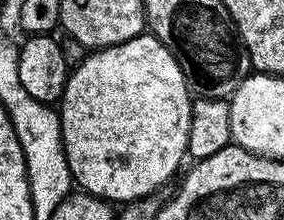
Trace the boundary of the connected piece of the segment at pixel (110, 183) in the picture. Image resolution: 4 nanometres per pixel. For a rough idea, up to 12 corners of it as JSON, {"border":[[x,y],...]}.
{"border":[[140,34],[72,67],[72,181],[108,202],[184,167],[193,93]]}

